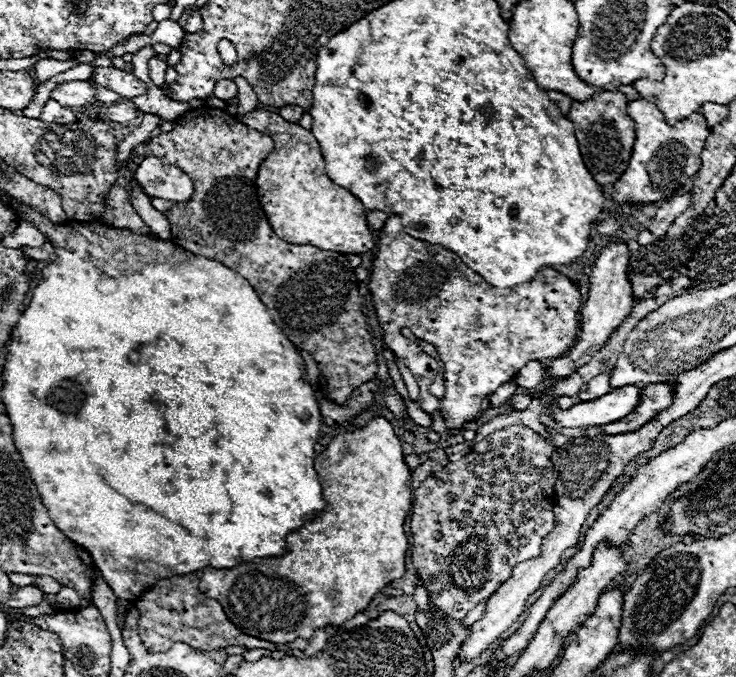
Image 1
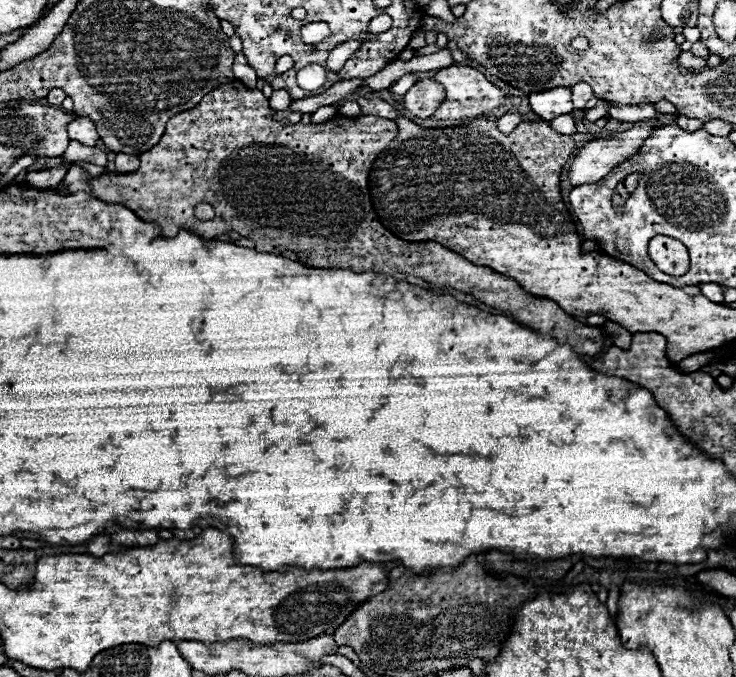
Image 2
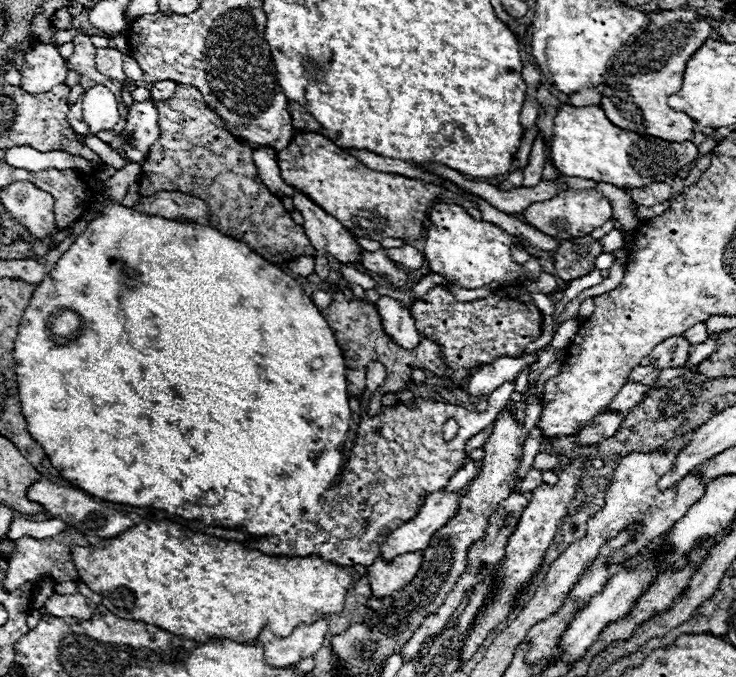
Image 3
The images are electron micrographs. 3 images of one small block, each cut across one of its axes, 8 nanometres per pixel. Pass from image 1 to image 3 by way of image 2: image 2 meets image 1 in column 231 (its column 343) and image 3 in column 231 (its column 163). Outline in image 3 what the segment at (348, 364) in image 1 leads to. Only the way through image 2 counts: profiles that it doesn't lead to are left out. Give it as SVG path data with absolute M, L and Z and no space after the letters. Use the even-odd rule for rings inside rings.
M178 84L176 96L170 100L156 100L160 112L160 140L152 144L148 160L162 164L164 172L144 170L140 176L140 194L150 196L156 190L180 190L202 198L212 212L212 226L220 232L246 242L254 252L274 264L284 264L298 256L316 256L314 246L284 210L282 200L276 198L258 178L252 160L252 148L240 144L222 124L222 120L208 108L202 94L192 86Z

